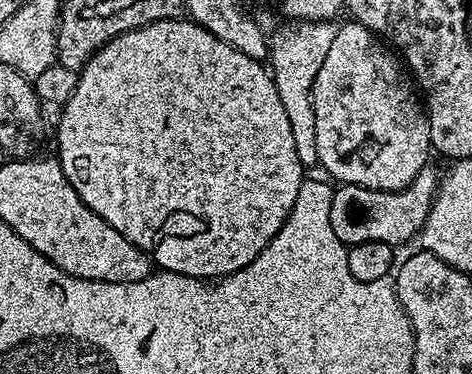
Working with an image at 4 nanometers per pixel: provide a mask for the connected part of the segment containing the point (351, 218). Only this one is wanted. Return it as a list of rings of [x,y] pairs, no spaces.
[[[432,167],[421,169],[415,180],[400,191],[342,184],[333,191],[331,228],[346,247],[372,241],[400,247],[404,241],[409,241],[412,237],[414,240],[425,226],[425,220],[437,194],[438,184],[439,173]]]

